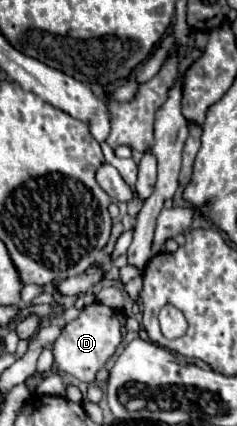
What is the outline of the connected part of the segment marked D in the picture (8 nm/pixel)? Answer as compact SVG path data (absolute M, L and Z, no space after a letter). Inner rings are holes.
M93 302L91 306L85 306L81 310L81 316L73 322L69 322L63 330L63 334L53 344L53 356L57 362L57 368L61 372L67 372L75 376L77 380L95 380L97 370L113 356L115 348L121 344L121 322L115 310L111 310L105 304Z

